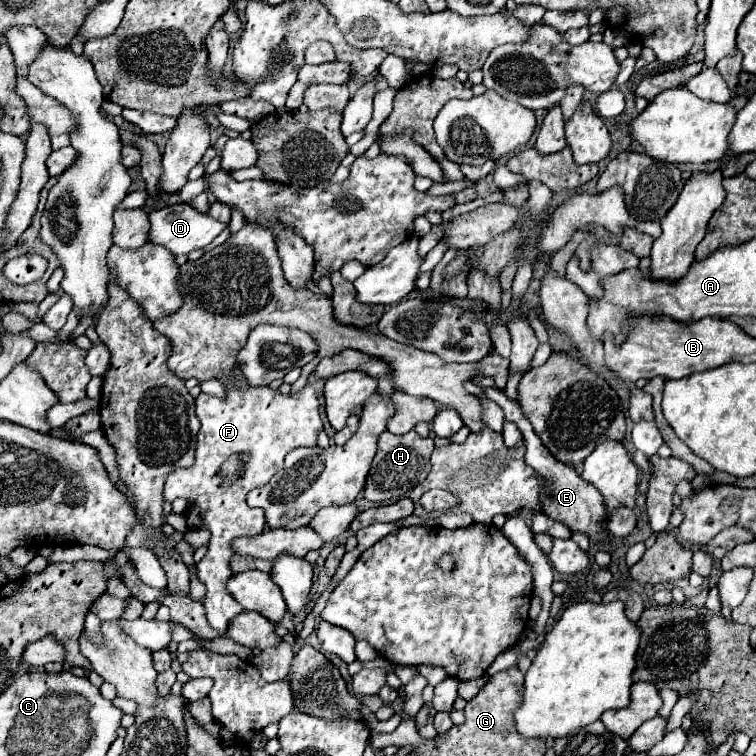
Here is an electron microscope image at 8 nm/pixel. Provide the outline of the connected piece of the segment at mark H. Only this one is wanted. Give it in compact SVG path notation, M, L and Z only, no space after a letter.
M414 430L408 434L402 434L402 436L396 436L392 432L382 432L378 438L378 452L372 460L372 468L366 478L364 498L372 500L372 502L406 498L412 492L412 488L418 486L430 472L432 450L434 450L434 440L422 438Z

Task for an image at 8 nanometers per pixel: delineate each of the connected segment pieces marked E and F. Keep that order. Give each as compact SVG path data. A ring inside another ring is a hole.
M496 386L484 388L484 396L486 396L490 402L496 402L496 404L504 410L506 420L512 422L512 424L516 424L518 430L522 432L522 436L524 436L524 446L526 446L526 456L524 456L524 460L526 460L526 464L528 464L530 468L534 468L534 472L546 482L544 488L542 488L542 512L544 512L546 516L552 516L552 518L558 520L558 522L564 522L570 530L578 530L578 532L588 534L592 542L602 544L604 538L606 538L604 528L602 528L602 524L604 524L602 496L600 496L594 488L590 488L590 484L582 482L580 476L574 472L574 468L570 468L570 466L566 466L566 464L554 460L554 456L550 456L550 452L546 452L546 448L544 448L542 442L538 440L536 432L532 430L532 424L528 422L528 418L526 418L524 414L522 414L522 422L520 422L520 412L522 412L522 408L520 408L520 404L518 404L516 400L510 400L510 398L508 398L500 388L496 388Z
M230 372L226 376L222 376L222 384L226 390L224 398L218 396L210 396L210 394L200 394L196 398L196 416L202 422L200 432L196 436L196 462L190 468L176 468L174 472L168 474L166 484L164 484L164 498L184 498L188 502L188 508L184 510L188 528L206 528L210 530L212 538L208 544L208 552L202 560L196 564L197 574L200 582L206 586L206 600L204 600L204 608L206 608L206 618L210 622L210 626L214 630L218 630L222 636L230 624L230 620L242 612L242 606L234 600L234 596L230 596L226 582L232 578L232 570L230 570L230 560L236 554L232 548L232 542L240 536L256 536L264 530L264 512L260 508L250 508L246 504L246 494L260 486L266 484L278 470L282 470L284 464L284 456L300 446L316 446L316 438L318 432L322 430L322 420L320 420L320 412L318 412L318 398L316 398L316 390L312 384L306 384L302 390L298 390L296 394L282 394L270 386L238 386L236 384L236 374ZM232 454L246 454L248 460L244 462L244 470L238 474L236 480L226 480L220 474L222 464L232 456Z

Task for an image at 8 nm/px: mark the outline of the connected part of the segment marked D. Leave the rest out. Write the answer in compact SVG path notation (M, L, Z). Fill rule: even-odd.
M174 204L174 206L164 206L158 210L150 212L150 242L162 244L168 248L172 254L188 254L192 250L208 246L226 226L212 218L210 214L202 214L190 204Z

